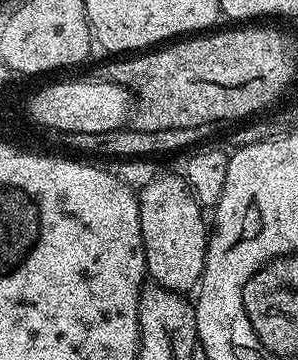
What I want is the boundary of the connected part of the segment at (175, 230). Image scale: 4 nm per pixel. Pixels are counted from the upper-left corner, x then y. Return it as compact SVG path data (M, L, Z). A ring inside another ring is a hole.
M165 173L145 190L140 190L139 223L145 248L145 272L156 284L188 294L200 282L205 270L205 256L210 230L203 207L197 202L184 176Z

